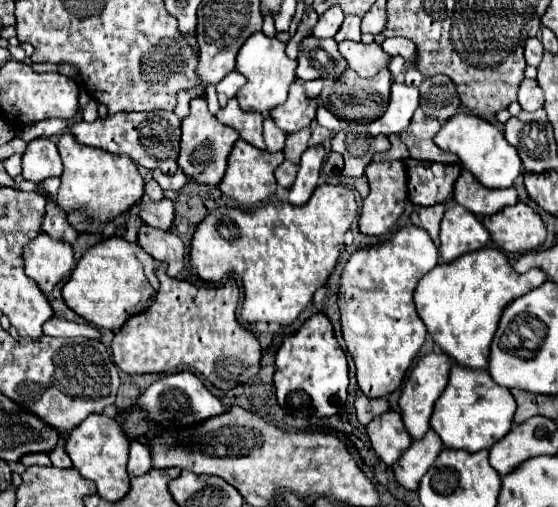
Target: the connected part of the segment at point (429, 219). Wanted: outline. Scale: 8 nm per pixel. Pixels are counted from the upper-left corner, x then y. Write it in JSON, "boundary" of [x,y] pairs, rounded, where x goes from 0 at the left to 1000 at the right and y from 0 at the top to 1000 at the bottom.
{"boundary":[[[792,402],[753,410],[753,442],[778,477],[785,477],[785,454],[789,454],[789,434],[796,426],[796,414],[799,414],[799,406],[792,406]]]}

